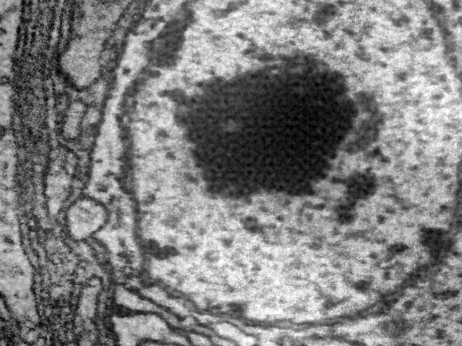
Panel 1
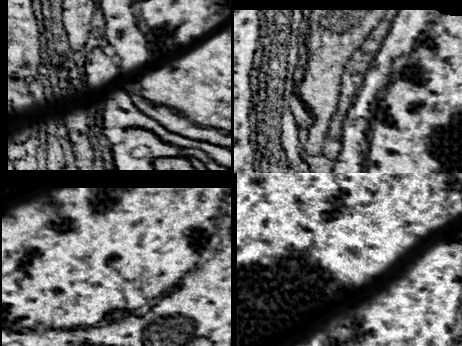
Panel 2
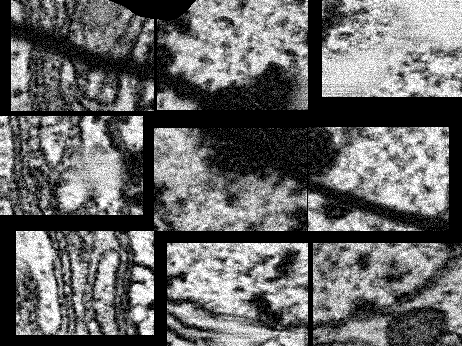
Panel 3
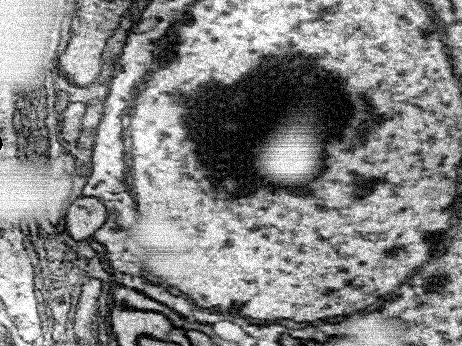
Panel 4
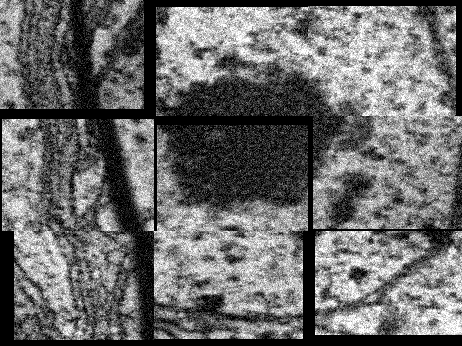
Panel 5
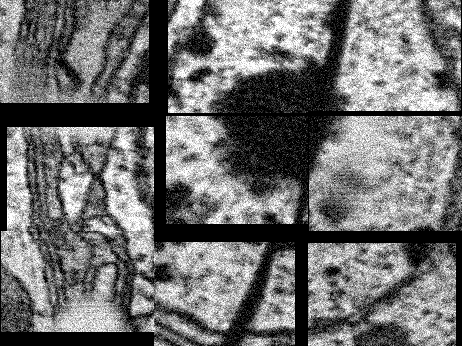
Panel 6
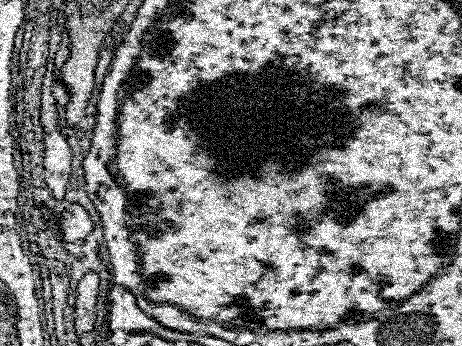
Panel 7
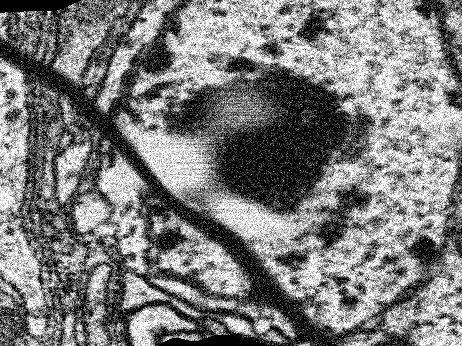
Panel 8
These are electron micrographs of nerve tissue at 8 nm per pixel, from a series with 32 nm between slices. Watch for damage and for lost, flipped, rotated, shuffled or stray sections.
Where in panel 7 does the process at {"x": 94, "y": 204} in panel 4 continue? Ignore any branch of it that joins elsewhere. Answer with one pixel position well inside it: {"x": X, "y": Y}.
{"x": 76, "y": 224}

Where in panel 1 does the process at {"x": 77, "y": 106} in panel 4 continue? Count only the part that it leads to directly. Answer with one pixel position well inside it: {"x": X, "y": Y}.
{"x": 72, "y": 118}

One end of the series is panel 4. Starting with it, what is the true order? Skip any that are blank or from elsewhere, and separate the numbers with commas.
4, 1, 5, 8, 6, 2, 3, 7

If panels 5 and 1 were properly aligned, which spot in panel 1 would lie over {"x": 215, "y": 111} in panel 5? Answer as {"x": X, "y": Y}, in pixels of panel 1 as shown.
{"x": 231, "y": 103}

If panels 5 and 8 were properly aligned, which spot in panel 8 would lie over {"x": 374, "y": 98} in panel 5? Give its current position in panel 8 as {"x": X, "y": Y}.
{"x": 384, "y": 100}

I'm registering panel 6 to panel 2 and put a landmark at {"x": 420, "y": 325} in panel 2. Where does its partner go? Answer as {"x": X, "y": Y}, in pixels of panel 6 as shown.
{"x": 421, "y": 180}

